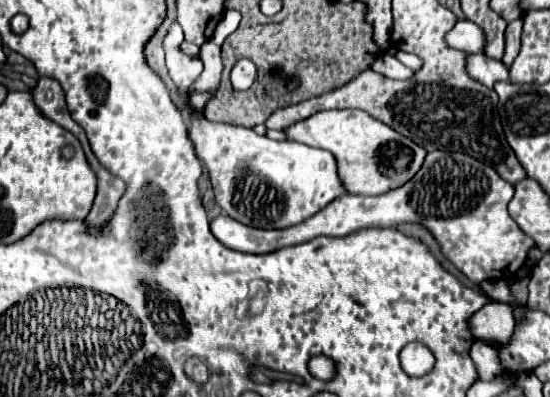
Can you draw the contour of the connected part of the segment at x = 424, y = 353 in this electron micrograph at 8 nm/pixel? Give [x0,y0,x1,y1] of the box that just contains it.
[399,343,434,376]

